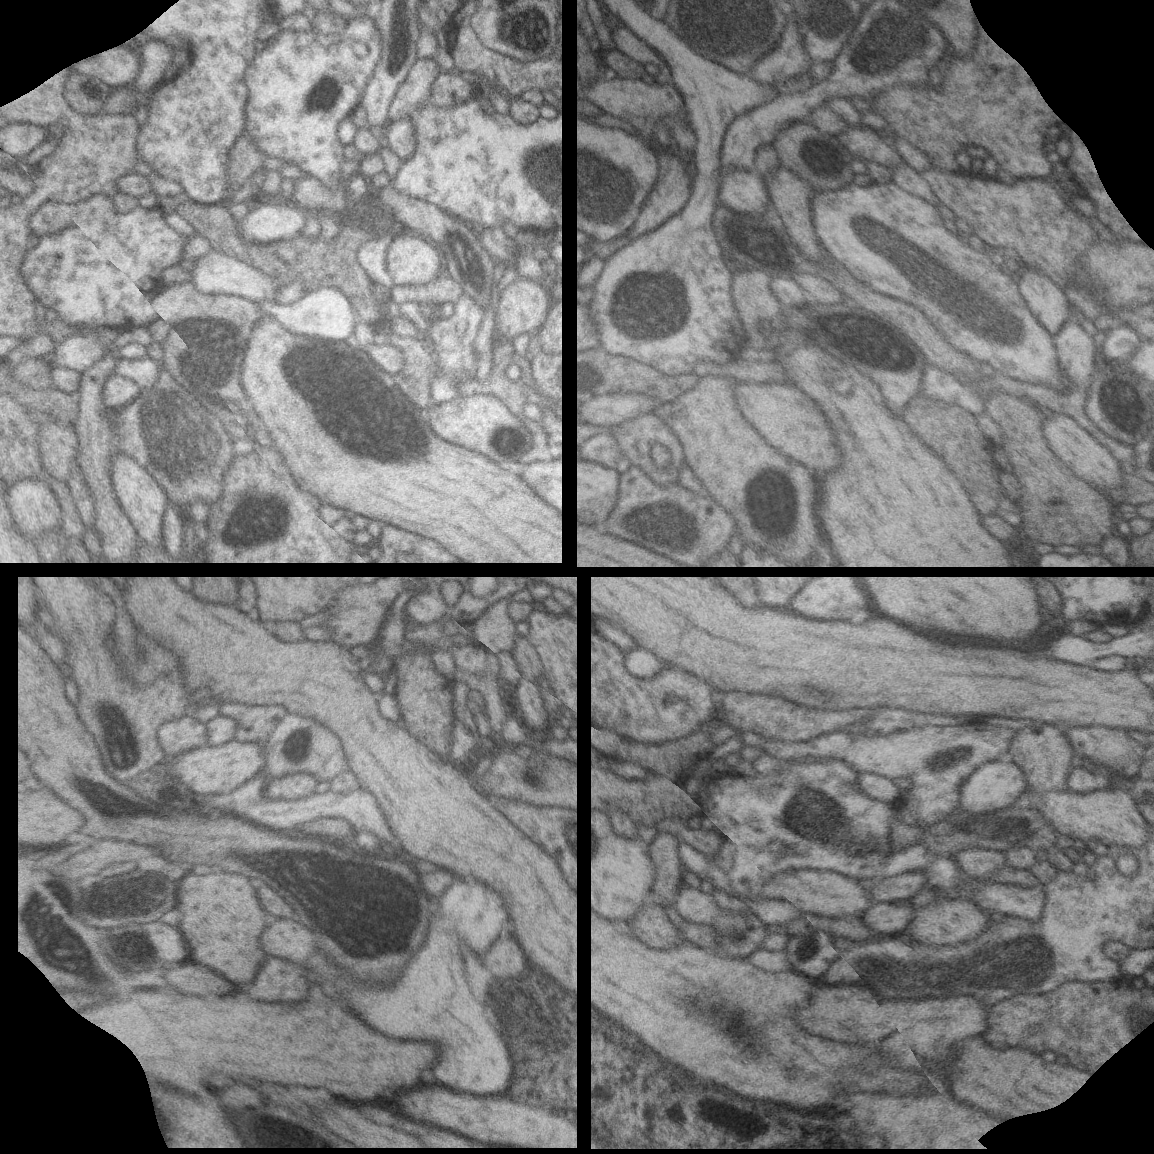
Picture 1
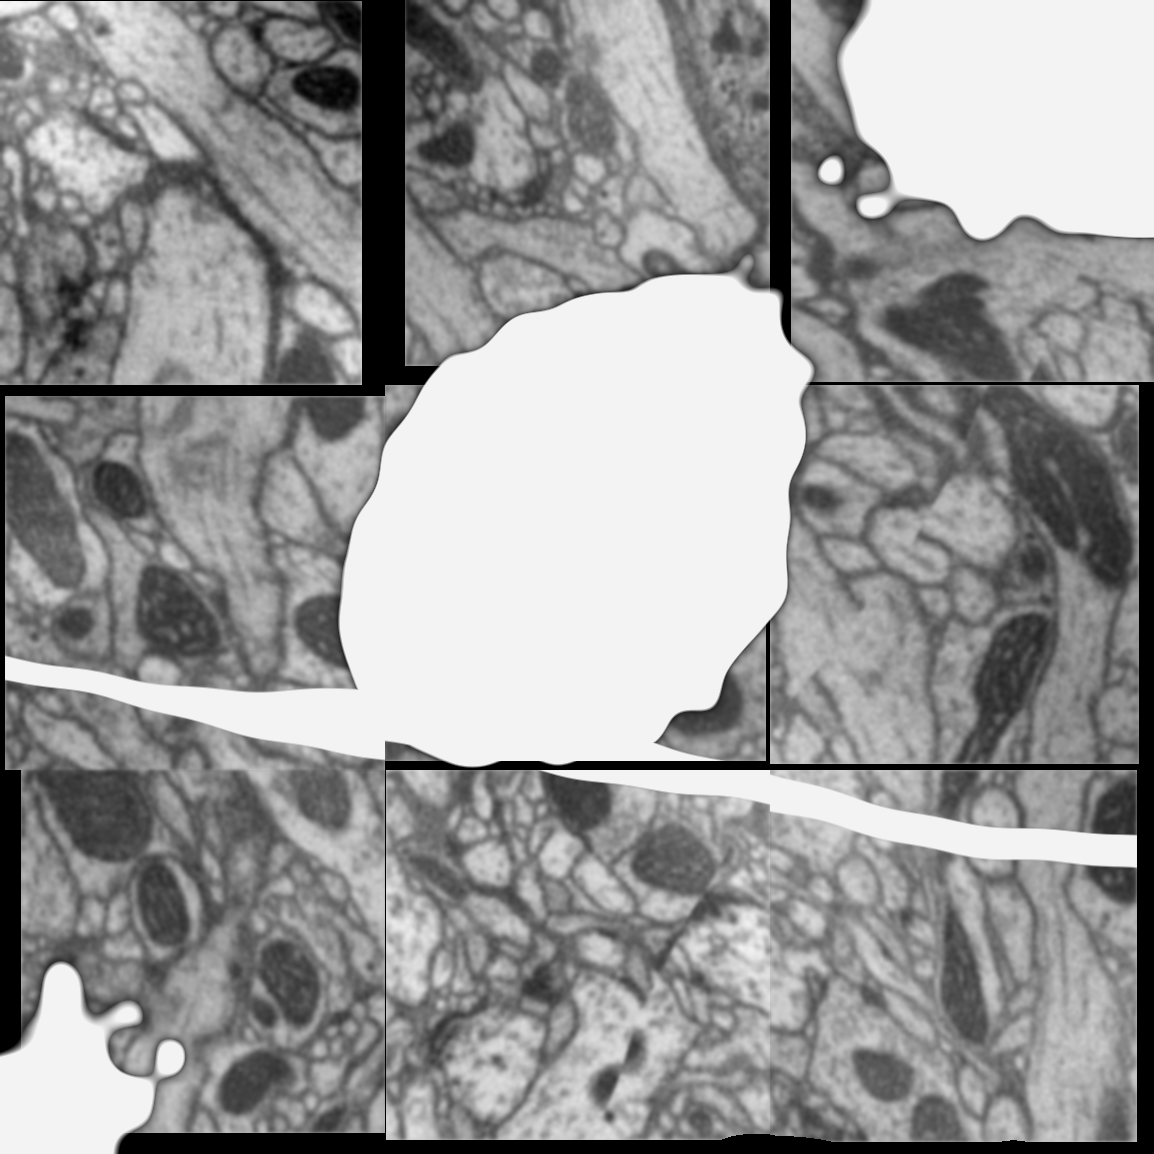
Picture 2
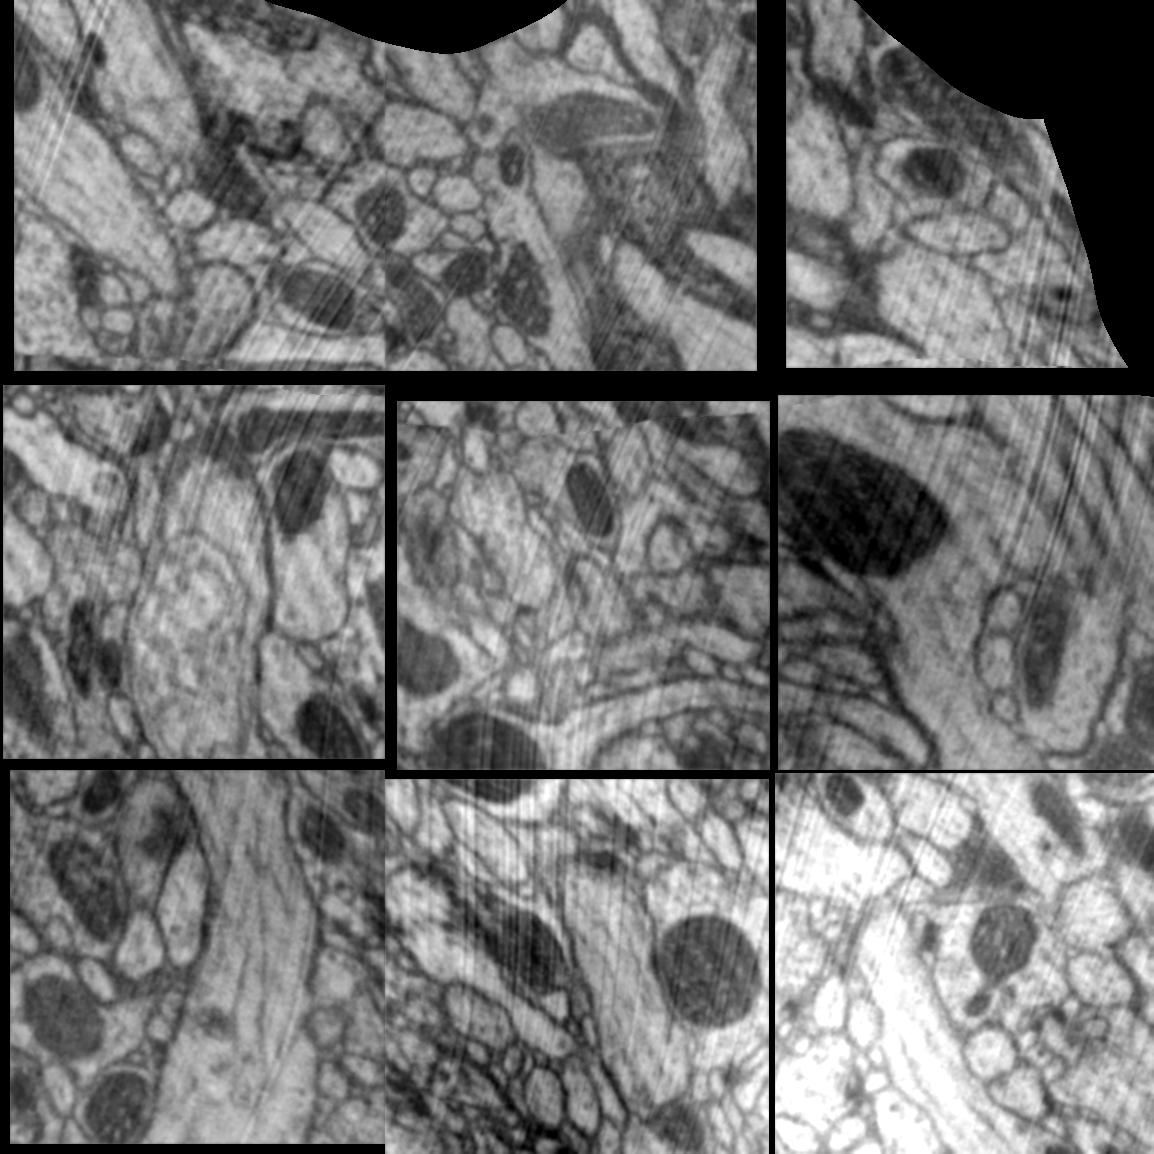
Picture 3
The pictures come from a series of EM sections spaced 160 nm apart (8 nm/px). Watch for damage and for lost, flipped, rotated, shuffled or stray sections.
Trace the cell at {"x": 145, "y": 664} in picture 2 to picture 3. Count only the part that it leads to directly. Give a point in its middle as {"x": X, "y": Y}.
{"x": 141, "y": 954}

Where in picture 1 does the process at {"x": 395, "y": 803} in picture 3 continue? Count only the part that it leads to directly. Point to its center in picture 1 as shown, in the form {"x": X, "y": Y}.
{"x": 601, "y": 449}

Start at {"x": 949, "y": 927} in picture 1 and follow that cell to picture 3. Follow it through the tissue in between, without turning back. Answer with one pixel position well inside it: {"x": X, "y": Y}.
{"x": 456, "y": 194}

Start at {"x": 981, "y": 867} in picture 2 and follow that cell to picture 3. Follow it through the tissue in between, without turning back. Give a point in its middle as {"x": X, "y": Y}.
{"x": 991, "y": 1052}

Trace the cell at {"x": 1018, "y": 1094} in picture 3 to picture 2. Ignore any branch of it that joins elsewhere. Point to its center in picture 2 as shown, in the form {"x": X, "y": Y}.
{"x": 1013, "y": 916}

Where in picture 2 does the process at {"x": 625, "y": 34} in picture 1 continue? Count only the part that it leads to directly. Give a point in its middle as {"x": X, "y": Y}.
{"x": 172, "y": 806}

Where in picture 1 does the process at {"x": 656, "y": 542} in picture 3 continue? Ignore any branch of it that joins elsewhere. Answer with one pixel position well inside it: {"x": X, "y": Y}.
{"x": 528, "y": 704}

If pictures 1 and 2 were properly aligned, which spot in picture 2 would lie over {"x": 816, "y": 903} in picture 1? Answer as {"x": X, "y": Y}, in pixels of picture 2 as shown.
{"x": 520, "y": 47}

